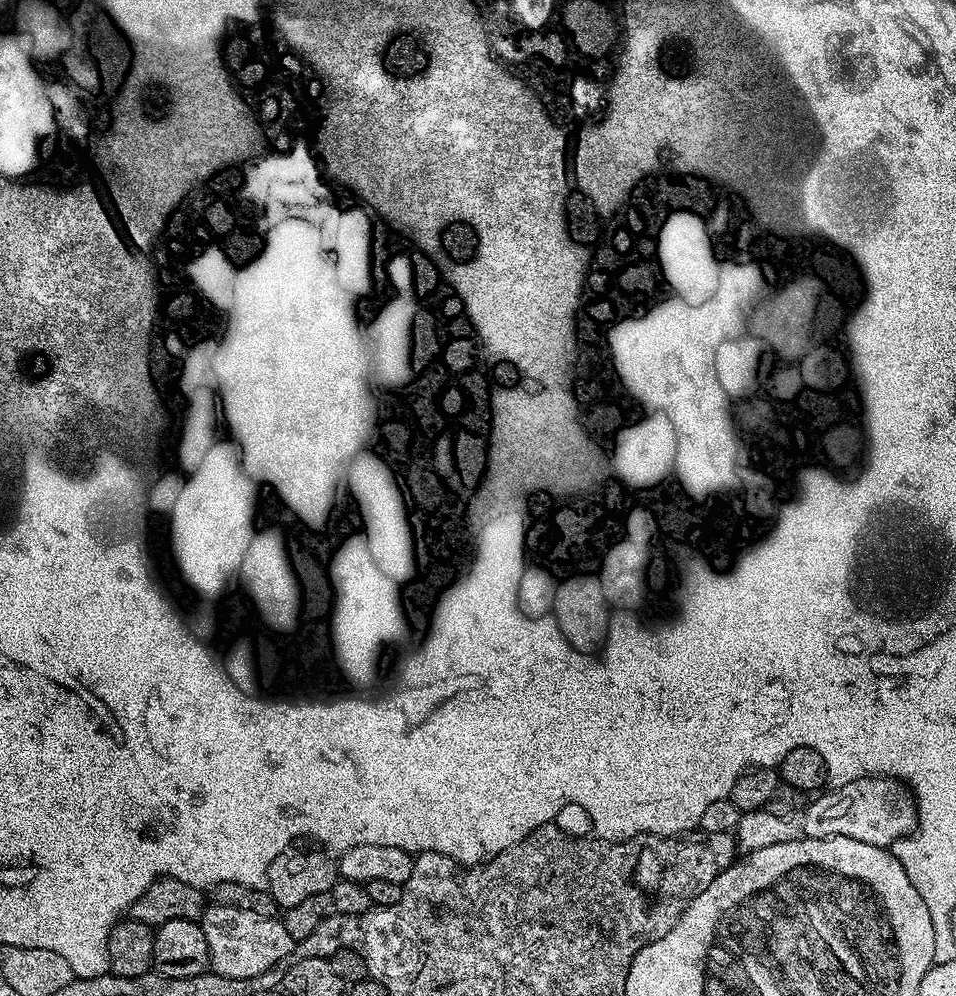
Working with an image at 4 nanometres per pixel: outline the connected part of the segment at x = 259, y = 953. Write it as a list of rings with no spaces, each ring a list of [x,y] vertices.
[[[212,904],[205,907],[198,923],[202,934],[206,934],[206,946],[210,946],[211,971],[226,978],[249,980],[266,974],[272,968],[283,965],[294,948],[293,940],[286,934],[283,919],[266,916],[255,910],[247,912]]]

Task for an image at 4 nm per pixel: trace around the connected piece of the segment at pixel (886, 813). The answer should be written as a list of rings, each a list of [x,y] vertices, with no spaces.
[[[864,776],[849,784],[841,784],[837,792],[825,791],[807,805],[802,813],[802,832],[809,840],[825,840],[828,836],[854,838],[870,846],[888,848],[913,831],[918,820],[914,797],[901,781],[887,776]]]

